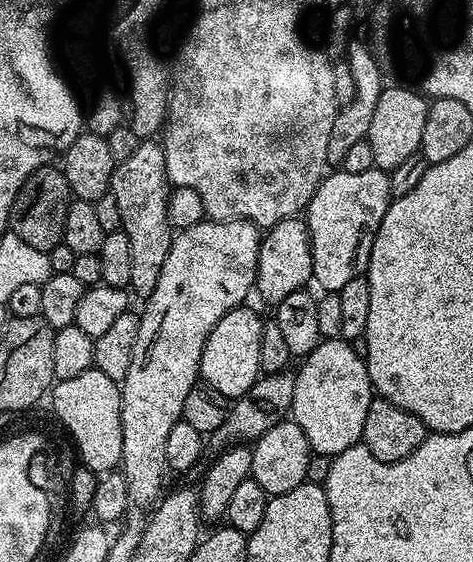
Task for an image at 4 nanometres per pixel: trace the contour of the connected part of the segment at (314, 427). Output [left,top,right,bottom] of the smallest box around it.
[291,339,375,459]

